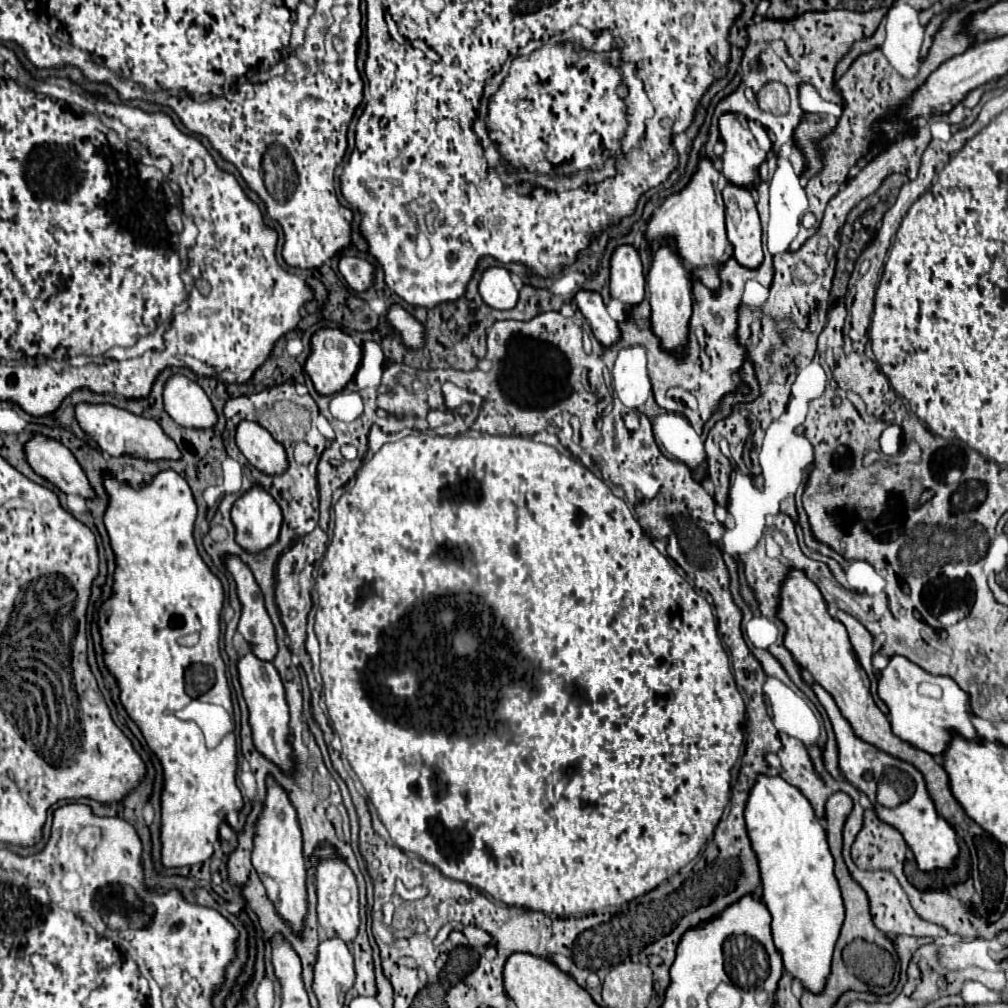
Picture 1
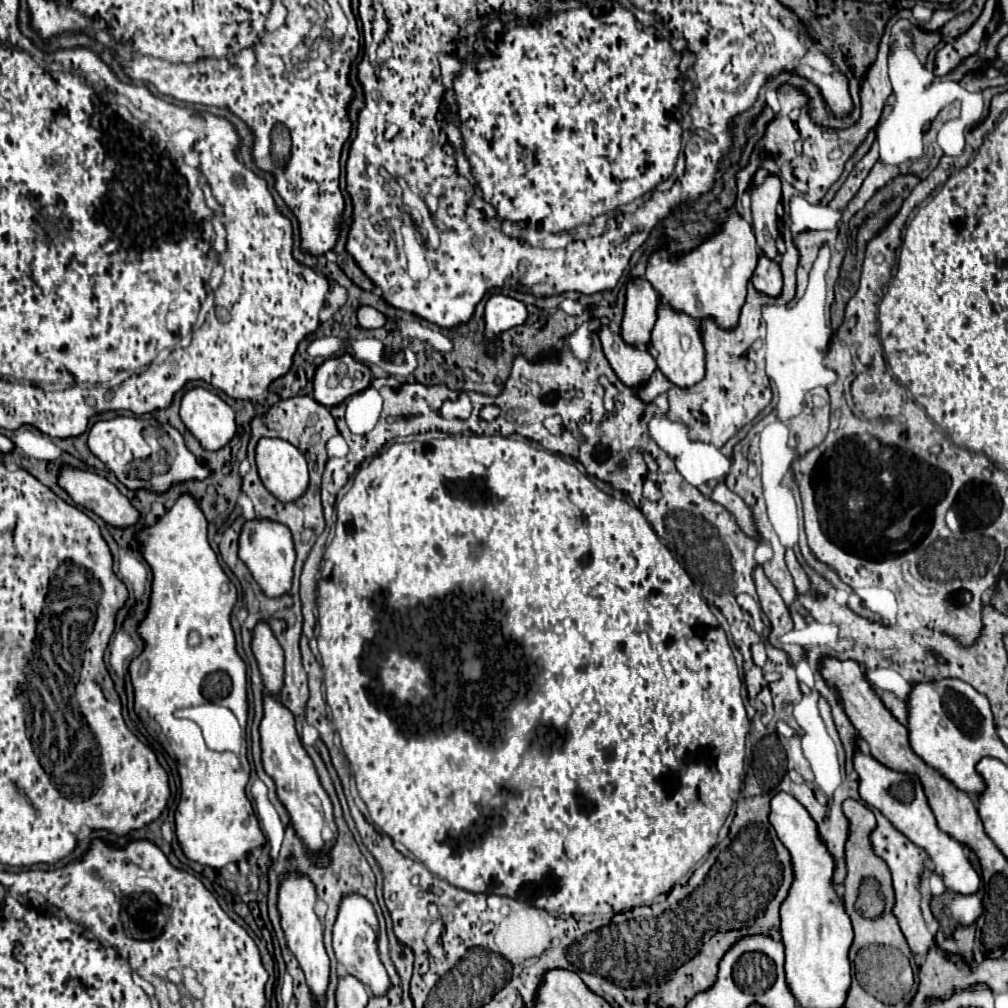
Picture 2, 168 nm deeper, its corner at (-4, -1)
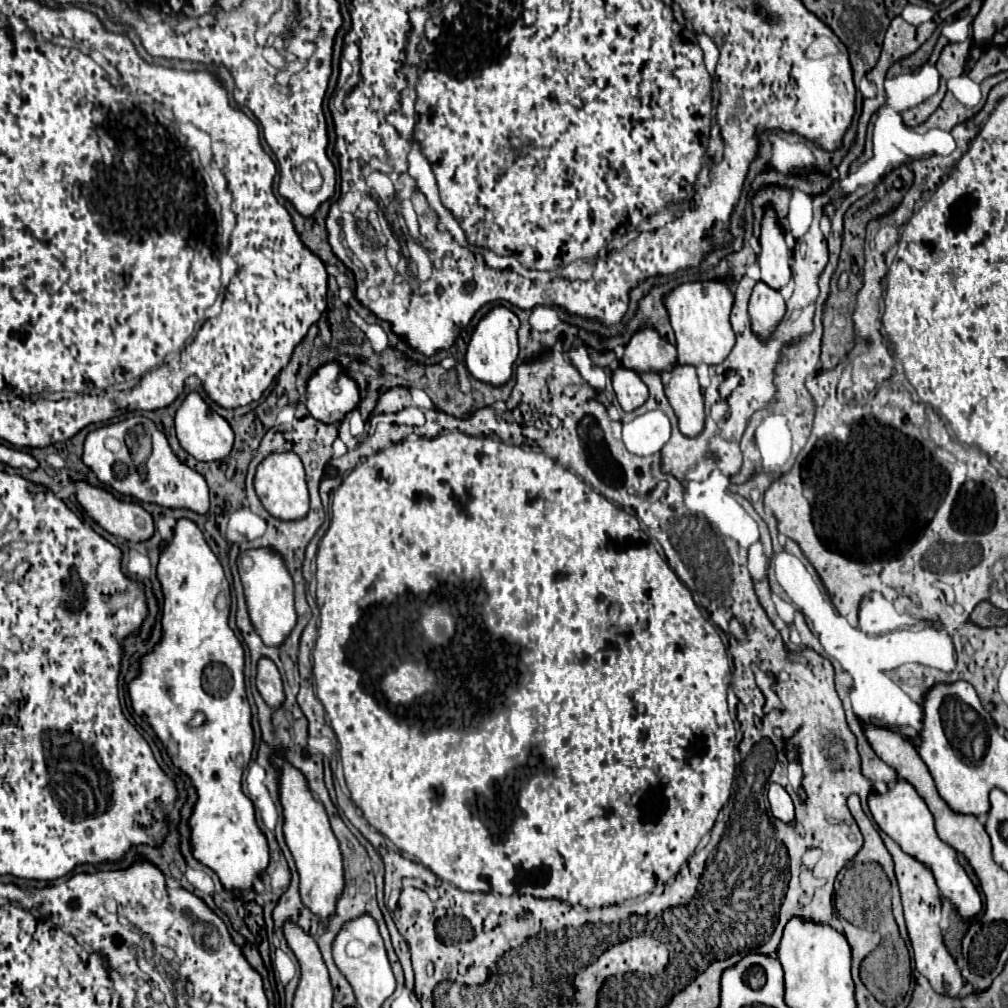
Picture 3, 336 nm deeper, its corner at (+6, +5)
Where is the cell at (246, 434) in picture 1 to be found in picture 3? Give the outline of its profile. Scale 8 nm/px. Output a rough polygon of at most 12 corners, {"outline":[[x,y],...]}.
{"outline":[[272,452],[256,468],[262,506],[280,520],[308,512],[296,452]]}

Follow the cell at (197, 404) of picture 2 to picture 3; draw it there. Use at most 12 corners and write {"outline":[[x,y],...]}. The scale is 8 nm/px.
{"outline":[[198,392],[176,410],[182,448],[202,462],[226,458],[234,432]]}

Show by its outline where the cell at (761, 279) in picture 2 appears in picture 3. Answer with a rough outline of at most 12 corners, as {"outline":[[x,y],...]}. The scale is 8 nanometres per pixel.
{"outline":[[758,280],[748,310],[752,330],[770,336],[786,312],[782,294]]}

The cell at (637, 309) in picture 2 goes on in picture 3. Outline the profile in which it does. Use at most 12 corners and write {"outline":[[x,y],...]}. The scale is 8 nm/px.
{"outline":[[654,328],[624,346],[622,364],[636,372],[668,370],[676,348]]}

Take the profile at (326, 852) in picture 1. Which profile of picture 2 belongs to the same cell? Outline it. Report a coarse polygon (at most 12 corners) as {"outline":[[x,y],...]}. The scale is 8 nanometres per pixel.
{"outline":[[346,896],[334,952],[372,996],[390,976],[378,954],[378,918],[364,896]]}

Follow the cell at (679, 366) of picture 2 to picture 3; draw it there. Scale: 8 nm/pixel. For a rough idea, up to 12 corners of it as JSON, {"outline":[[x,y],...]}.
{"outline":[[694,366],[660,374],[684,436],[704,428],[704,400]]}

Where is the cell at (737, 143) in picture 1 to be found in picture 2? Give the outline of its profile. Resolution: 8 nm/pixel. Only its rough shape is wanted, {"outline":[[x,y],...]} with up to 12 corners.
{"outline":[[780,180],[752,188],[752,228],[760,252],[778,258]]}

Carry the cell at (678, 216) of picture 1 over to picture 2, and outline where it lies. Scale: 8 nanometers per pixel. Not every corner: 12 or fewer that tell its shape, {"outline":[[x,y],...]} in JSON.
{"outline":[[752,226],[672,260],[662,246],[646,280],[674,310],[734,330],[758,264]]}

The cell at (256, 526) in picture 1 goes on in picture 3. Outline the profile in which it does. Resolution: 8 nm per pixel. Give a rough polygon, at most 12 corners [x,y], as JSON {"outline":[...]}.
{"outline":[[268,546],[240,552],[250,618],[264,644],[296,624],[294,584]]}

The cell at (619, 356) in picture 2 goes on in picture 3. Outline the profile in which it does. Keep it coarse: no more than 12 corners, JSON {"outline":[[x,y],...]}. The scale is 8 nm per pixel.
{"outline":[[618,366],[612,386],[622,410],[642,406],[648,388],[640,374]]}

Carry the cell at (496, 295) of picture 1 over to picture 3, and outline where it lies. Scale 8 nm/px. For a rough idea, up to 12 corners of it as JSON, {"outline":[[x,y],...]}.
{"outline":[[494,306],[470,338],[474,378],[508,382],[518,356],[518,316]]}

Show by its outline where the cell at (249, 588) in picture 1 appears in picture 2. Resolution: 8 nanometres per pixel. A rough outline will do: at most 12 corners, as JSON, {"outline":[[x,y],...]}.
{"outline":[[266,622],[256,626],[252,650],[264,690],[278,698],[284,652]]}

